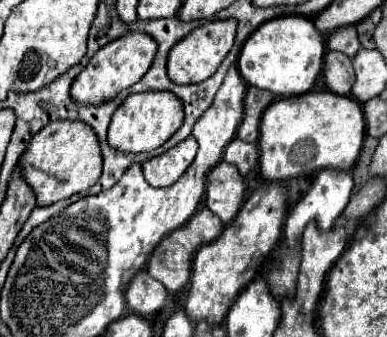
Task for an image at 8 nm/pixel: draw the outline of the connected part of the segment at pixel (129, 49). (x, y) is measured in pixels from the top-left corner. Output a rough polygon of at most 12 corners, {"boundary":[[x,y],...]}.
{"boundary":[[128,32],[94,54],[72,100],[100,106],[148,72],[156,42]]}

